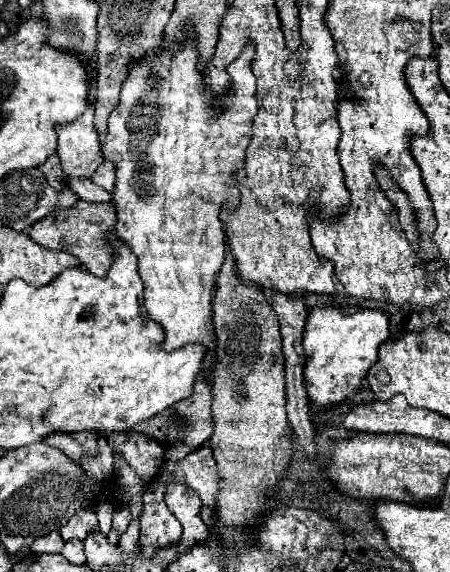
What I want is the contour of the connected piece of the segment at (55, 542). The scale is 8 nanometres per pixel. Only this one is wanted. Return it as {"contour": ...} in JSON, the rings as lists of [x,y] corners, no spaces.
{"contour":[[[49,533],[43,537],[37,537],[31,545],[33,553],[61,553],[65,541],[61,539],[59,533]]]}

